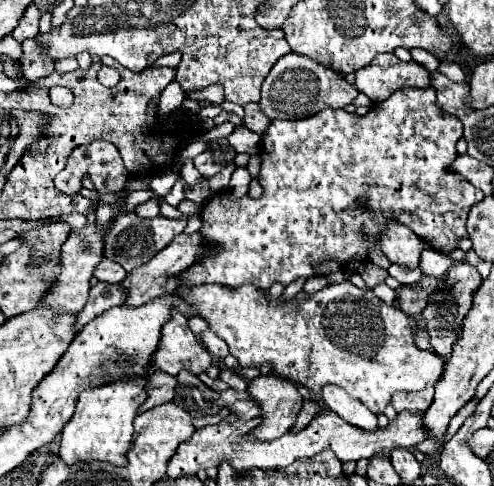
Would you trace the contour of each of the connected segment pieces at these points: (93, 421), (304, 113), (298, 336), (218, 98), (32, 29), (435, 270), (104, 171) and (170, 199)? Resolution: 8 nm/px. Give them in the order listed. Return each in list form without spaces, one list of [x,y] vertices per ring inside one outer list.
[[[145,376],[133,382],[115,382],[103,388],[81,392],[75,414],[61,432],[59,458],[65,464],[97,460],[123,468],[127,464],[127,450],[133,438],[133,418],[137,416],[139,404],[143,404],[145,400],[143,384],[145,384]]]
[[[289,52],[281,56],[267,74],[259,106],[271,120],[301,120],[321,112],[323,108],[345,108],[357,98],[357,94],[359,90],[337,72],[327,70],[307,56]]]
[[[341,282],[341,284],[327,286],[327,288],[319,290],[317,294],[313,294],[313,296],[305,296],[303,292],[299,292],[293,300],[289,300],[289,302],[285,302],[285,304],[279,304],[279,298],[267,300],[267,298],[265,298],[265,292],[259,292],[259,290],[251,288],[251,286],[243,286],[243,288],[237,288],[235,292],[231,292],[231,288],[219,288],[217,284],[205,284],[203,288],[195,288],[195,292],[191,292],[191,294],[193,294],[191,298],[195,300],[195,304],[191,304],[191,306],[201,314],[203,320],[207,320],[209,328],[211,328],[219,338],[223,338],[223,340],[227,342],[229,352],[239,360],[241,368],[253,368],[253,366],[255,366],[255,368],[261,368],[261,364],[271,362],[271,374],[281,376],[281,378],[287,378],[287,380],[291,380],[291,382],[295,382],[295,384],[299,384],[299,386],[305,386],[311,394],[319,396],[321,390],[323,390],[323,386],[335,384],[335,386],[343,388],[349,396],[361,400],[361,402],[363,402],[367,408],[371,408],[371,412],[375,412],[375,414],[381,414],[381,412],[383,412],[383,408],[391,402],[391,396],[393,396],[395,392],[405,392],[405,394],[409,394],[409,392],[419,392],[419,390],[423,390],[427,384],[435,386],[435,384],[441,380],[443,370],[445,370],[443,358],[439,358],[439,356],[437,356],[435,352],[431,352],[431,350],[419,350],[419,348],[415,346],[415,342],[413,342],[413,320],[411,320],[405,312],[401,312],[401,310],[395,308],[395,306],[387,306],[387,304],[381,302],[371,290],[361,290],[361,288],[353,286],[351,282]]]
[[[217,84],[208,86],[205,90],[200,90],[199,92],[190,92],[186,97],[192,100],[207,100],[215,104],[220,104],[224,101],[223,88],[217,86]]]
[[[29,4],[25,14],[21,16],[17,28],[11,32],[11,36],[17,40],[17,42],[23,42],[25,38],[35,38],[39,34],[39,18],[41,18],[41,12],[37,10],[35,4]]]
[[[425,248],[423,256],[421,256],[421,272],[425,276],[443,276],[451,266],[453,266],[453,258],[441,254],[441,252],[435,252],[431,248]]]
[[[95,138],[91,144],[87,146],[79,146],[79,148],[73,148],[69,158],[67,158],[67,166],[57,174],[55,178],[55,188],[63,194],[75,194],[79,192],[81,188],[81,180],[83,176],[89,174],[95,182],[95,188],[99,190],[99,194],[107,194],[107,192],[115,192],[117,188],[130,188],[131,192],[137,190],[147,190],[147,186],[139,184],[139,182],[131,182],[131,174],[129,170],[125,168],[123,160],[121,160],[121,154],[117,150],[115,144],[107,142],[107,140],[99,140]]]
[[[179,175],[177,183],[174,184],[170,193],[168,193],[164,197],[165,200],[170,205],[177,207],[179,205],[179,203],[185,198],[184,185],[185,185],[185,182],[184,182],[182,176]]]

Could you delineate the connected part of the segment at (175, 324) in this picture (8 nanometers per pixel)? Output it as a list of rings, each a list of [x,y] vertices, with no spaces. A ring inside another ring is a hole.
[[[175,310],[171,314],[171,320],[163,326],[159,352],[155,354],[157,368],[171,376],[177,376],[181,370],[199,376],[211,366],[211,362],[211,352],[191,332],[187,318]]]

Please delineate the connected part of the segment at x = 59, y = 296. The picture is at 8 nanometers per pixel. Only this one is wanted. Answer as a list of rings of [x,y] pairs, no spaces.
[[[113,216],[109,222],[105,222],[103,226],[97,224],[85,224],[81,230],[71,230],[67,242],[61,248],[61,256],[63,256],[63,272],[59,274],[59,284],[55,284],[55,288],[51,288],[47,300],[43,300],[43,304],[53,306],[59,312],[81,312],[83,304],[87,302],[87,294],[91,288],[91,276],[93,270],[97,268],[99,260],[103,260],[103,246],[105,246],[105,236],[109,234],[113,222],[117,216]]]

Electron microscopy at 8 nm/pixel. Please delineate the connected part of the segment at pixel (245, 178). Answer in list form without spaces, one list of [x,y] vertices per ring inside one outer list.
[[[235,166],[235,172],[233,172],[231,182],[229,182],[229,190],[235,196],[245,196],[247,190],[249,190],[249,182],[251,182],[249,170],[245,166]]]

